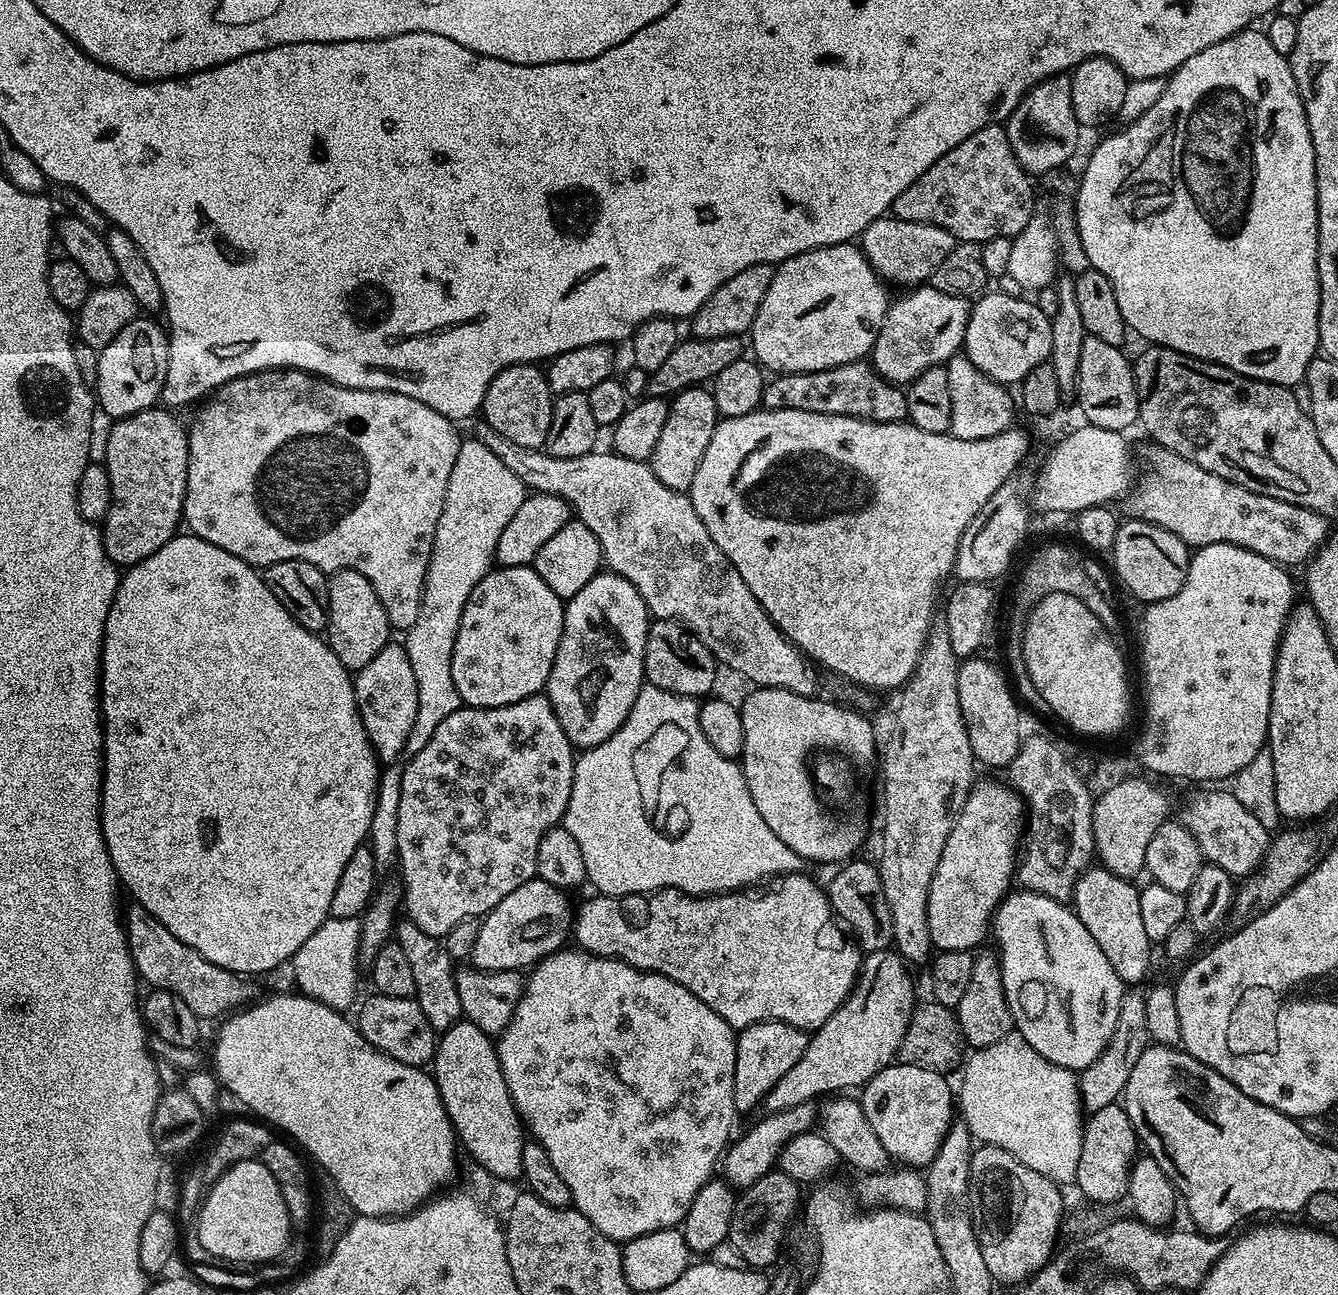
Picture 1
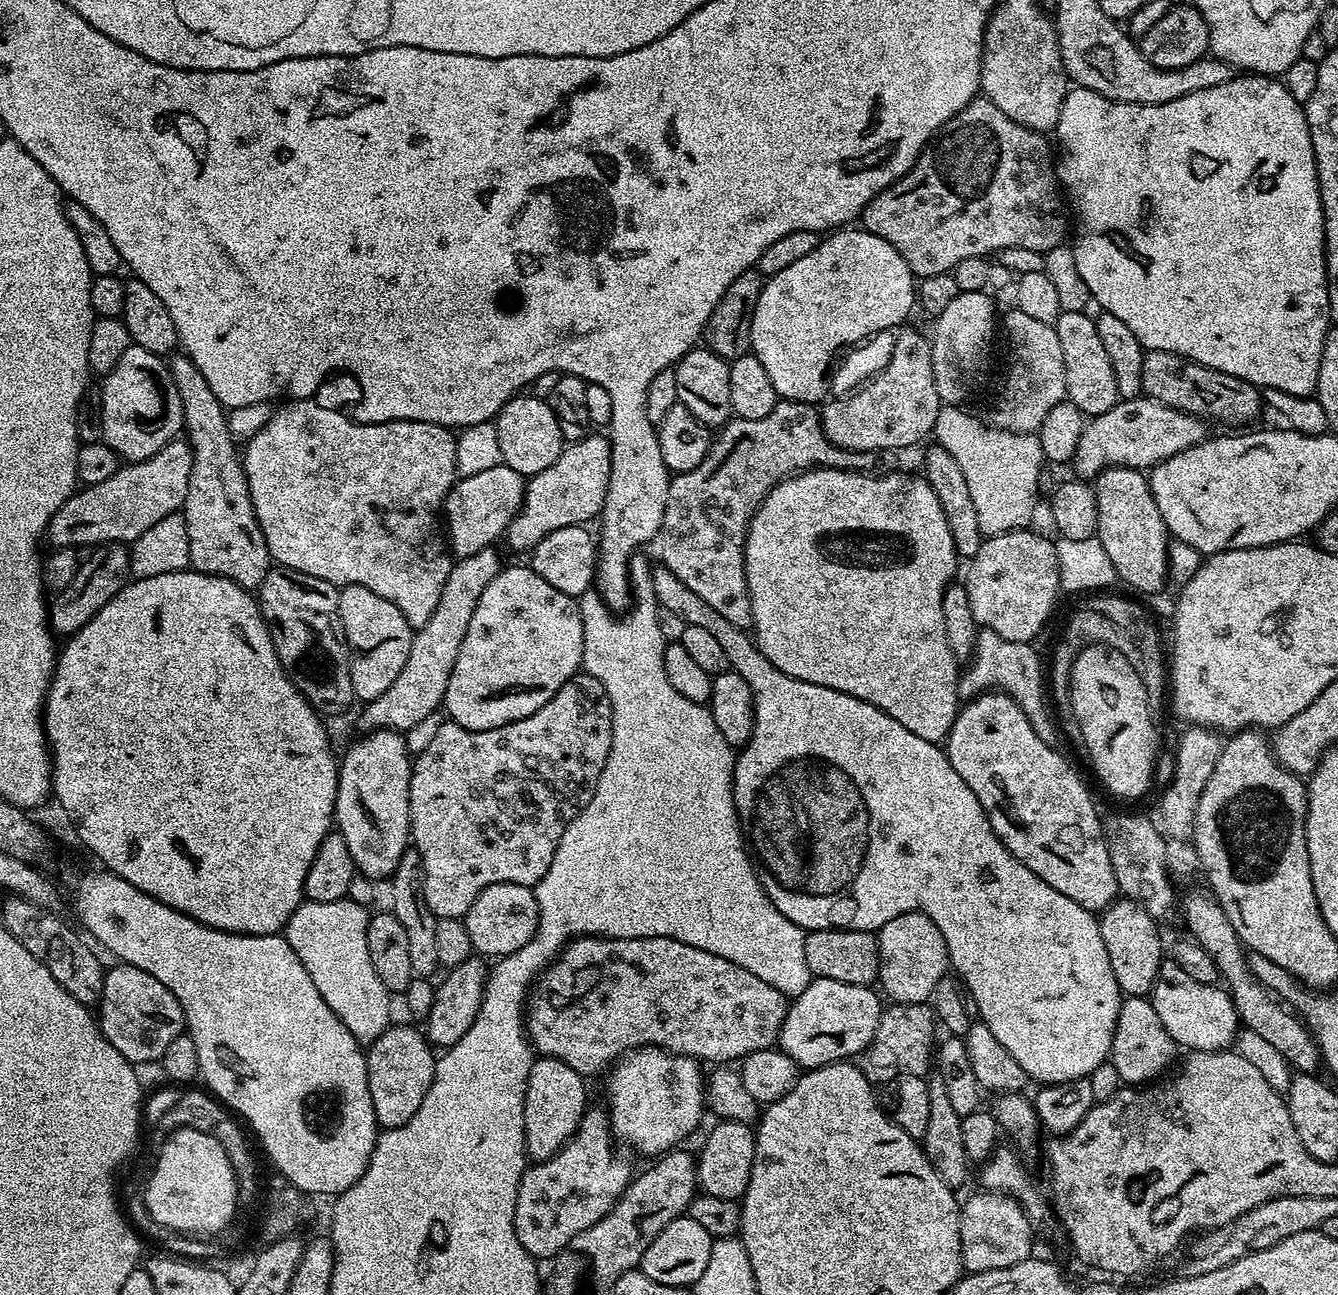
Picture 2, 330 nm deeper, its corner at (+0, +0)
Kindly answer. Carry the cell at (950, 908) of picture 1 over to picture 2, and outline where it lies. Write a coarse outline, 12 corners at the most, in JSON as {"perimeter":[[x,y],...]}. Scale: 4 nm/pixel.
{"perimeter":[[921,912],[878,929],[879,987],[922,1004],[950,968],[942,930]]}

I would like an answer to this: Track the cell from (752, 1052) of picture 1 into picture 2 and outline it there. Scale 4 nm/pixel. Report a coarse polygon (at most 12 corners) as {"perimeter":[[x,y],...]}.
{"perimeter":[[817,976],[778,1047],[804,1070],[859,1057],[881,993]]}

